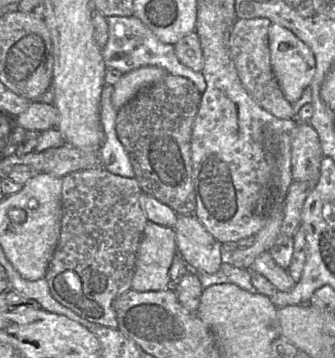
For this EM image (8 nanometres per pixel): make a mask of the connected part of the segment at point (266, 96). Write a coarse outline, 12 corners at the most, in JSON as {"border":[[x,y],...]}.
{"border":[[267,18],[237,19],[228,48],[241,83],[277,118],[297,113],[271,66]]}

